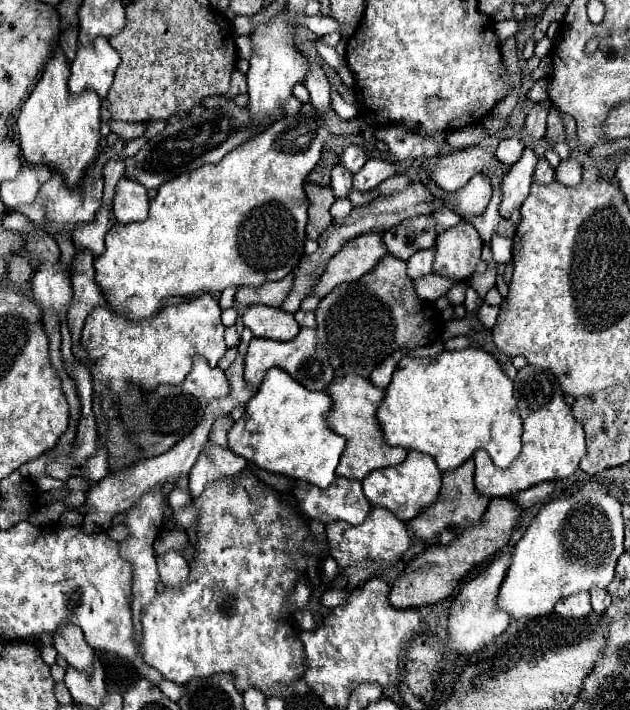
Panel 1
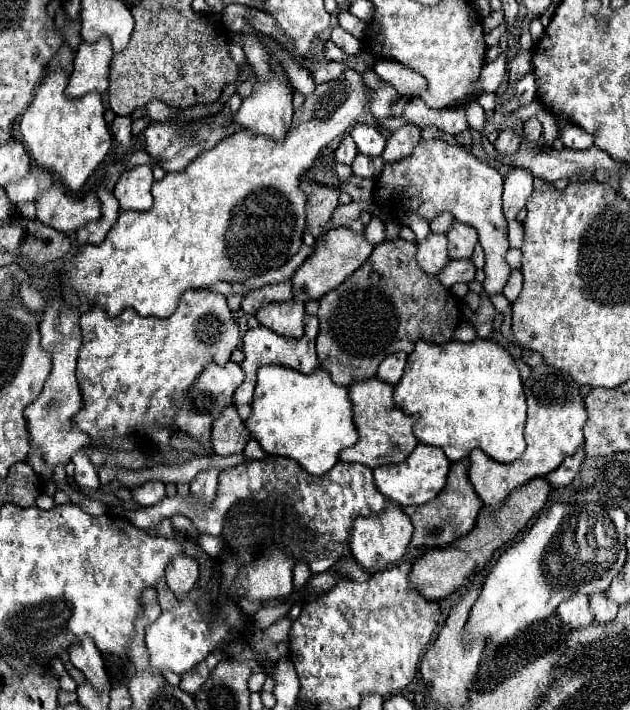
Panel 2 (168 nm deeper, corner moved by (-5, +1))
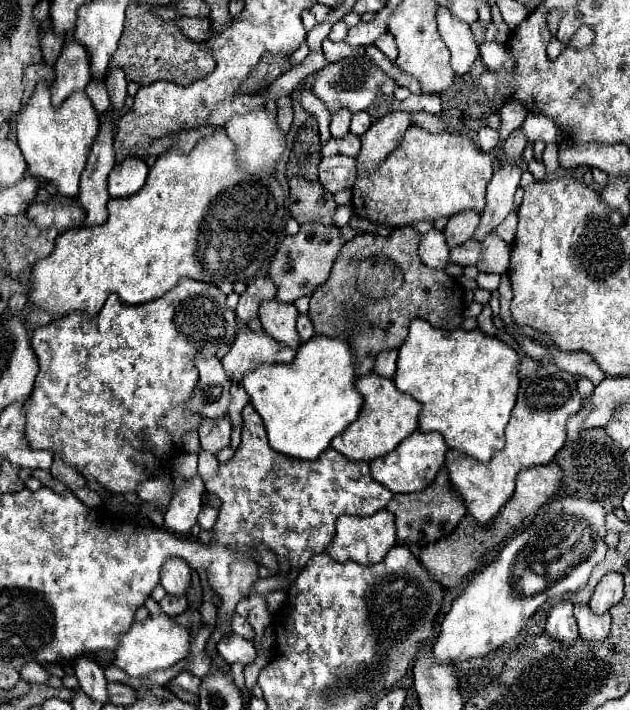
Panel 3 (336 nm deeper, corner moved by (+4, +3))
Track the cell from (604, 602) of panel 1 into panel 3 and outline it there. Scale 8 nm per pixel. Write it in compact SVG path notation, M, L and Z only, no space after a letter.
M576 605L574 615L578 621L578 631L580 637L588 643L602 643L608 637L610 631L610 613L596 615L590 613L588 605Z

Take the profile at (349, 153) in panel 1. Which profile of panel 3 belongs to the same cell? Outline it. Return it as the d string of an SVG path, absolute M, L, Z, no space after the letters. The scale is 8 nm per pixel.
M358 111L358 113L354 113L354 115L352 115L350 131L352 131L354 135L362 135L362 133L366 133L366 129L368 129L370 125L372 125L370 115L368 115L366 111Z

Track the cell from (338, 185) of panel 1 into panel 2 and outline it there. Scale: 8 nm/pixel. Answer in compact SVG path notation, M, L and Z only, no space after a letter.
M347 135L343 141L341 141L341 145L339 145L339 149L335 151L335 159L337 159L337 163L343 163L343 165L353 165L353 161L355 161L355 157L357 157L357 147L355 147L355 143L353 143L353 139Z

